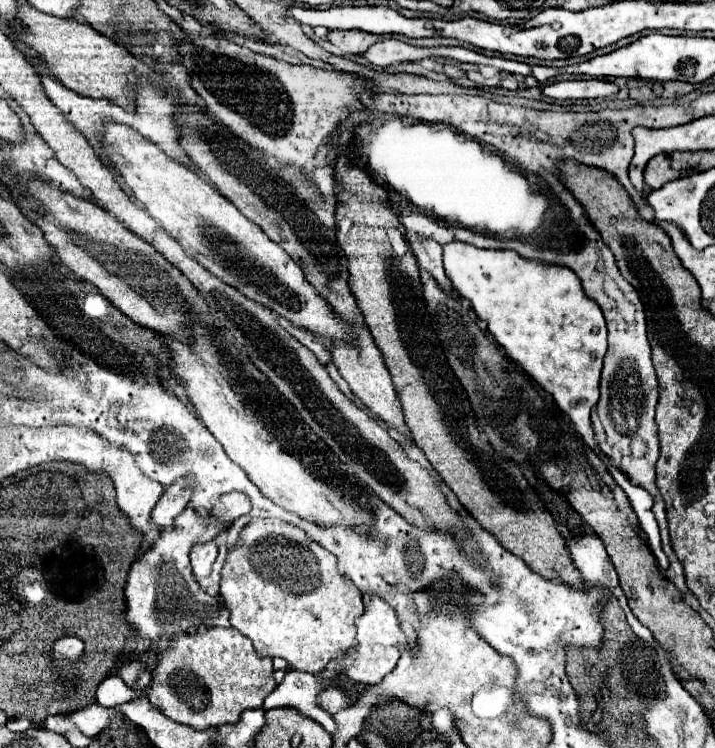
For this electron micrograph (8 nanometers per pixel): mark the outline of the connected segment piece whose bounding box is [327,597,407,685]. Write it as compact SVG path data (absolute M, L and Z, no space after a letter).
M371 597L369 601L365 601L365 613L357 619L357 649L349 651L345 657L341 657L339 661L333 661L329 665L327 675L333 677L335 673L343 673L349 679L363 683L363 685L377 685L383 681L383 677L387 673L391 673L399 661L399 649L407 647L407 639L405 633L401 631L395 611L383 601L383 599L375 599Z

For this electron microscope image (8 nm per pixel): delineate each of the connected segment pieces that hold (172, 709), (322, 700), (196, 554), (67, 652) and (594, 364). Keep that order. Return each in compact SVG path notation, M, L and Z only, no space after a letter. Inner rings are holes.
M209 629L207 633L195 633L195 635L179 635L177 639L171 639L171 643L161 651L157 667L153 669L153 679L147 691L149 701L155 707L161 707L161 711L177 721L195 727L197 731L205 731L209 727L217 727L223 723L237 723L241 719L241 713L247 709L259 709L263 705L263 699L277 687L273 679L273 665L269 657L257 657L251 639L247 639L237 629Z
M327 687L325 691L321 691L317 695L317 703L323 711L327 711L329 715L335 715L339 709L345 709L349 705L349 699L345 697L343 691L339 691L335 687Z
M215 541L203 543L203 545L193 545L191 549L191 567L193 567L193 575L195 579L203 579L211 575L211 567L217 559L217 545Z
M63 637L53 647L53 657L61 667L69 661L77 661L77 657L83 653L83 641L77 637Z
M453 241L449 245L443 247L443 265L445 265L445 273L447 277L451 279L453 283L453 289L471 301L477 317L481 321L487 323L487 329L489 333L495 337L495 341L505 349L505 353L517 361L521 365L521 369L525 373L529 373L553 399L555 403L559 405L561 411L565 411L569 415L569 419L577 425L577 431L581 433L581 437L585 441L593 441L593 427L591 427L591 409L597 405L599 401L599 377L601 377L601 367L603 367L603 355L607 351L607 329L605 329L605 319L603 319L603 313L601 309L597 307L595 301L591 301L587 295L583 295L583 289L581 289L581 281L577 279L577 275L571 271L571 269L565 269L565 267L559 267L559 265L547 265L547 263L539 263L539 261L527 261L523 257L519 257L515 251L495 251L495 249L479 249L479 247L473 247L473 245L467 245L467 243L461 243L461 241Z

